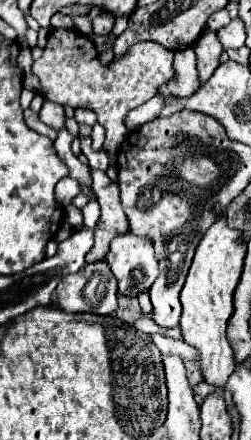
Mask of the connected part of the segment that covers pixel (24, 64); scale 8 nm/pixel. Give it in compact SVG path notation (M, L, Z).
M23 48L21 50L21 54L17 58L17 64L19 64L23 74L31 74L31 64L33 64L33 60L31 60L31 48Z

